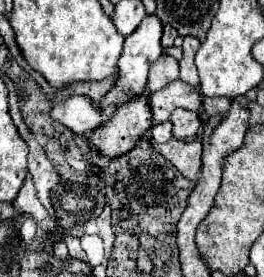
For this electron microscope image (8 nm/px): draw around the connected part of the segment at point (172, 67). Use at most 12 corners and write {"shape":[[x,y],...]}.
{"shape":[[162,54],[152,62],[148,90],[178,80],[178,62]]}

